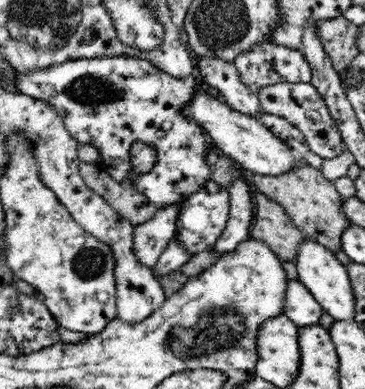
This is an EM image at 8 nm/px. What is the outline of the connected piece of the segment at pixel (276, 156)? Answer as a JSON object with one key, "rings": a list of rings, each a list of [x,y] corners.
{"rings":[[[205,87],[196,90],[194,98],[182,108],[182,113],[202,127],[220,153],[226,154],[255,174],[278,176],[294,170],[294,166],[304,165],[302,160],[294,158],[292,148],[280,140],[278,135],[274,135],[260,119],[234,110],[216,93]]]}

